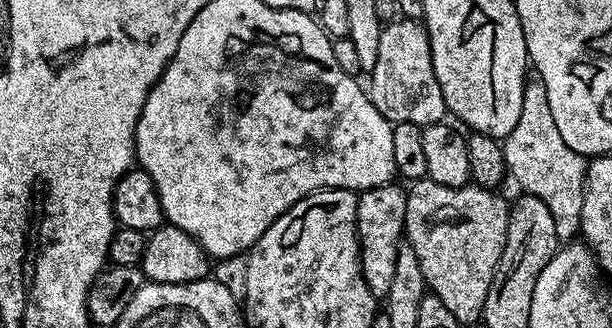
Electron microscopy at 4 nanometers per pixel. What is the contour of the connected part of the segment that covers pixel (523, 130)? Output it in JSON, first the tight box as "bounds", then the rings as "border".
{"bounds":[502,73,588,241],"border":[[[534,73],[528,74],[523,85],[523,104],[521,105],[521,117],[517,117],[517,125],[502,140],[504,161],[510,178],[519,182],[519,191],[541,197],[545,205],[549,205],[549,213],[553,213],[553,225],[557,225],[557,237],[561,241],[571,241],[580,234],[581,205],[585,193],[585,181],[587,180],[588,160],[578,155],[565,141],[561,141],[561,132],[553,122],[553,113],[549,113],[549,97],[545,93],[545,81]]]}

